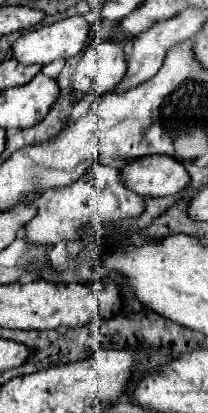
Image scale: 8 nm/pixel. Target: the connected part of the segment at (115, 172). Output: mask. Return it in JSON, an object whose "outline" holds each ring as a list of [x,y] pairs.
{"outline":[[[94,163],[76,183],[64,189],[44,191],[32,203],[38,209],[38,213],[34,215],[34,219],[30,219],[24,225],[24,237],[28,243],[38,243],[38,245],[76,241],[82,235],[82,227],[88,223],[92,223],[95,240],[100,242],[106,235],[106,225],[122,219],[134,219],[144,213],[144,199],[124,185],[122,171],[100,163]]]}

